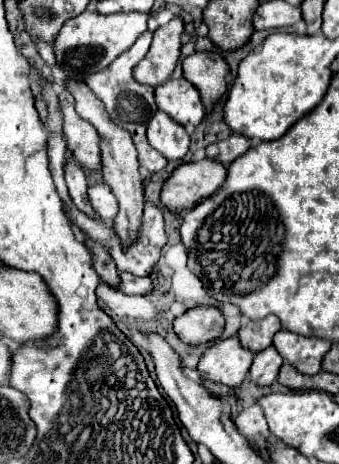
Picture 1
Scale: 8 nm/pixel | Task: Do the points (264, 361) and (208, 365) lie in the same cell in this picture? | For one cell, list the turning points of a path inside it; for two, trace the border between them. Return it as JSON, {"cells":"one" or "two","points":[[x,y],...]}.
{"cells":"two","points":[[247,380],[249,368],[253,363],[254,353]]}

